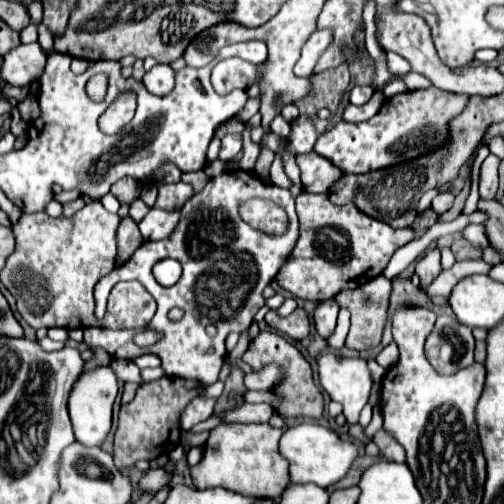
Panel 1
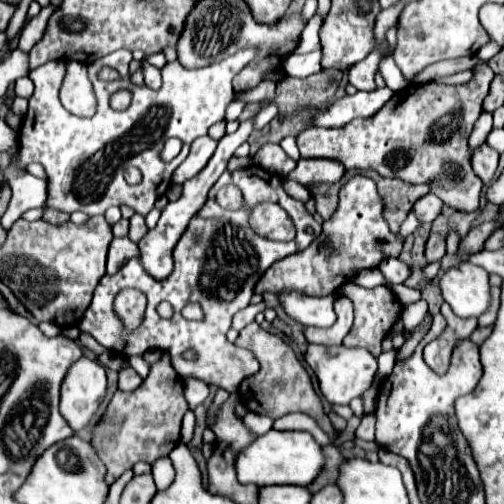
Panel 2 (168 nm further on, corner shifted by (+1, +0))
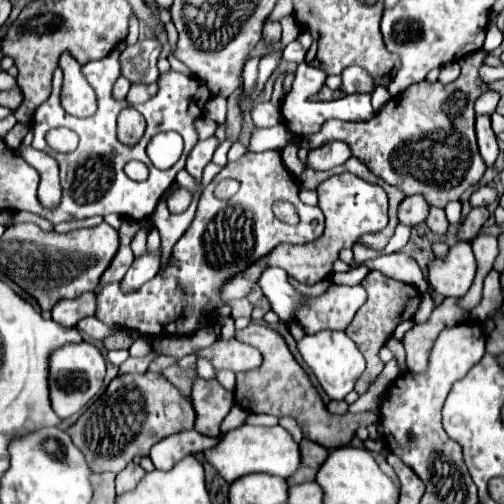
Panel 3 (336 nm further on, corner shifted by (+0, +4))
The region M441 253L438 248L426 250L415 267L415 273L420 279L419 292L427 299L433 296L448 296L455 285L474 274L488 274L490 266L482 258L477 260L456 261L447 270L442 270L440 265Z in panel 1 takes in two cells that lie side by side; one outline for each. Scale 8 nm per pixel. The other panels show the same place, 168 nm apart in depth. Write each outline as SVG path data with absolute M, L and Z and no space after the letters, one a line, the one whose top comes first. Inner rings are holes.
M431 248L426 250L426 253L417 260L415 273L420 279L418 288L421 294L425 295L431 283L441 274L442 268L440 265L440 258L440 249Z
M482 258L477 260L456 261L454 265L447 270L441 270L441 274L431 283L425 296L430 299L433 296L448 296L455 285L474 274L488 274L490 266Z

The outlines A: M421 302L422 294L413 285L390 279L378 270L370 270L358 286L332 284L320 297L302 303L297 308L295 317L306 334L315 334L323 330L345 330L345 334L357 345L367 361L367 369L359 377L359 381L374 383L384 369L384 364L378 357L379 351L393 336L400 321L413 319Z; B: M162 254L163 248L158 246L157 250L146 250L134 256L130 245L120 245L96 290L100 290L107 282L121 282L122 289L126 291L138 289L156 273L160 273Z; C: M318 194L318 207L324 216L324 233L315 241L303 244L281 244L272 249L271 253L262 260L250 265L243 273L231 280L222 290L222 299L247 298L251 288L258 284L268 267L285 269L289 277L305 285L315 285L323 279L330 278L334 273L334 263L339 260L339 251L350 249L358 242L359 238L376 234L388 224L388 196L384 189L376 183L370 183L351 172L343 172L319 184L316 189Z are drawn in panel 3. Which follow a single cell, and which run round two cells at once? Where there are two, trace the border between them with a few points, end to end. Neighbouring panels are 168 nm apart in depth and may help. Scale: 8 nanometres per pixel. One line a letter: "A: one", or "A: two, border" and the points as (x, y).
A: two, border (360, 285), (365, 291), (366, 297), (345, 329)
B: two, border (134, 256), (130, 267), (121, 281)
C: one

